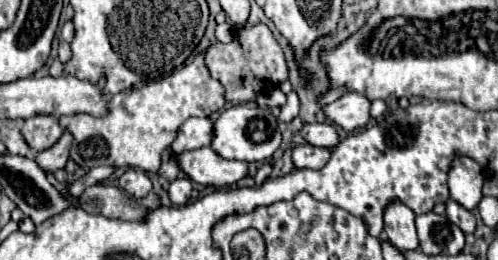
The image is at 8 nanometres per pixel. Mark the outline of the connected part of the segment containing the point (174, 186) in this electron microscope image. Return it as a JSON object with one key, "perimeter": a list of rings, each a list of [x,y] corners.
{"perimeter":[[[180,177],[176,181],[170,183],[170,201],[174,205],[186,205],[190,201],[190,193],[192,193],[192,181],[188,177]]]}

